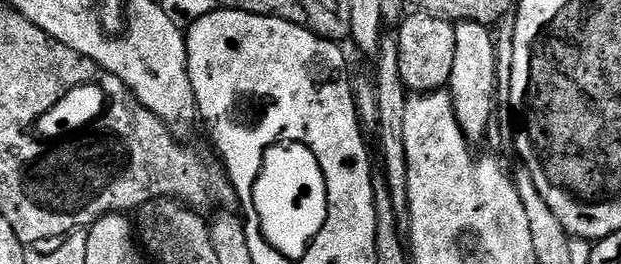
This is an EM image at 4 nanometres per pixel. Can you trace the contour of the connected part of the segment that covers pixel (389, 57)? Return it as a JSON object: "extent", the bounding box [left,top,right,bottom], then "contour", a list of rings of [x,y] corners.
{"extent":[376,35,410,226],"contour":[[[384,35],[379,55],[379,76],[376,84],[379,99],[379,127],[383,136],[383,152],[387,155],[387,173],[385,179],[393,194],[393,206],[400,226],[410,225],[409,218],[409,186],[407,185],[408,166],[405,158],[405,106],[409,99],[409,90],[401,78],[401,58],[399,57],[399,42],[394,35]]]}

